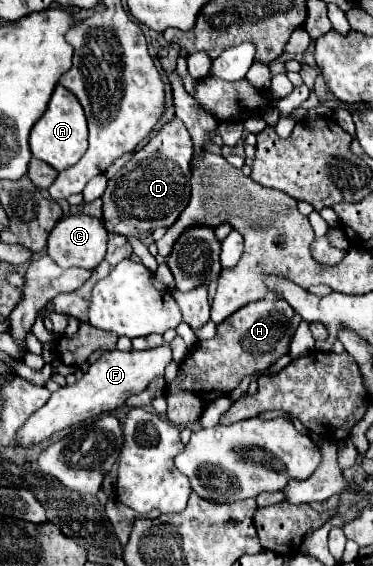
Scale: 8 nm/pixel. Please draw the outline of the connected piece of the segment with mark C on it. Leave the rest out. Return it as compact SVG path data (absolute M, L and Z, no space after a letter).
M73 214L73 216L61 218L55 224L55 228L51 230L49 242L47 242L47 254L63 268L77 266L77 268L93 270L105 256L107 238L109 238L109 234L99 218L87 216L87 214Z

